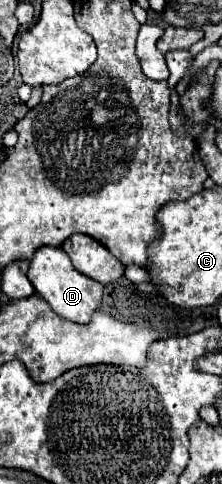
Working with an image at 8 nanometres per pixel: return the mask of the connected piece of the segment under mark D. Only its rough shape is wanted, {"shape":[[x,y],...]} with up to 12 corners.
{"shape":[[41,247],[27,273],[51,309],[89,323],[103,285],[61,247]]}

